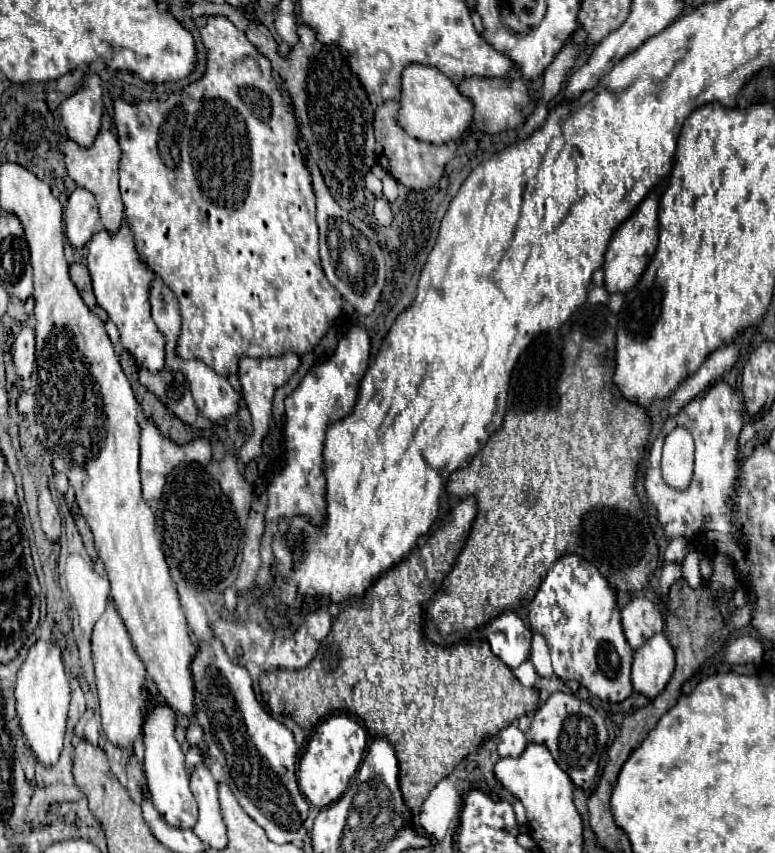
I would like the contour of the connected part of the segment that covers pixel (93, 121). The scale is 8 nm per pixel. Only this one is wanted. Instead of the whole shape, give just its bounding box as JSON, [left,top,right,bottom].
[61,75,101,149]

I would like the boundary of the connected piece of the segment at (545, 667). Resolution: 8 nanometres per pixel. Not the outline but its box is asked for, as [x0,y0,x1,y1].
[529,631,553,679]

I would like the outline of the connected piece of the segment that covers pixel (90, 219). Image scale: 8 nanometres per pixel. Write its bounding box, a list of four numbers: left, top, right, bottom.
[63,187,99,249]

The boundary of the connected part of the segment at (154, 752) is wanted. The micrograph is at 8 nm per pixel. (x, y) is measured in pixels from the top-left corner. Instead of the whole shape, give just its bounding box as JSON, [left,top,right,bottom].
[143,685,197,829]

